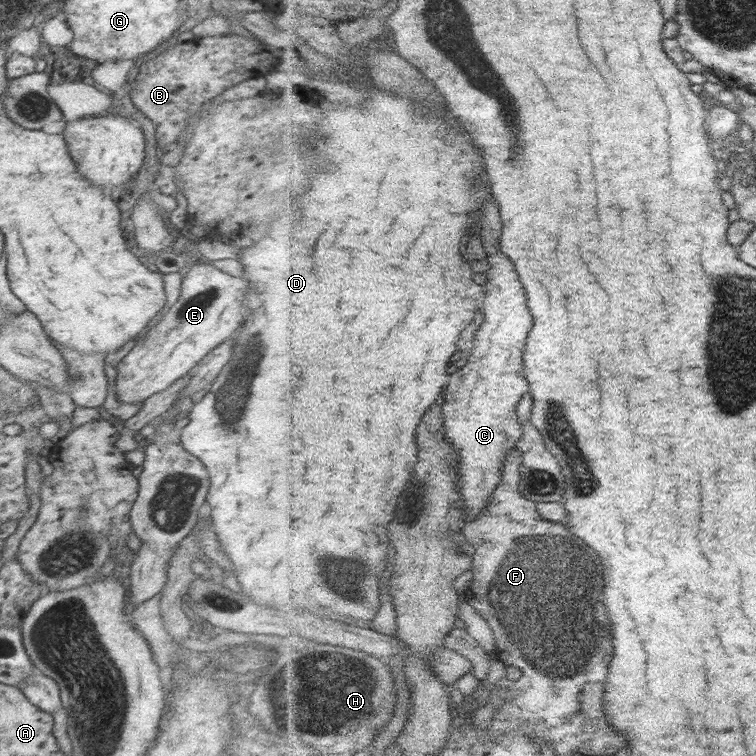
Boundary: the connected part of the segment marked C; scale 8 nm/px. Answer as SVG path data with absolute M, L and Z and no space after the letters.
M498 250L490 252L487 259L491 269L486 283L486 320L476 338L476 350L451 375L444 394L446 402L442 405L447 439L458 451L459 489L468 523L486 515L486 509L503 482L507 460L524 436L518 410L523 396L531 388L524 366L526 344L534 328L528 292L510 256Z

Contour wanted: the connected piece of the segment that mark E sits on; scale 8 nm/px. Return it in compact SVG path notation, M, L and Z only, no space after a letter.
M203 261L192 265L182 278L178 301L156 326L140 335L144 341L138 343L118 363L114 390L119 402L131 405L143 403L149 396L166 390L195 368L213 348L222 344L228 336L234 335L238 326L248 318L246 314L250 312L244 306L246 288L246 280L224 273L211 262Z

